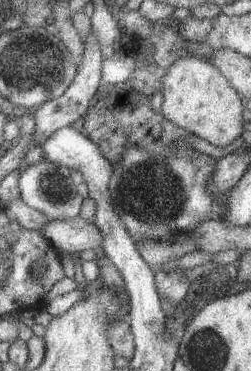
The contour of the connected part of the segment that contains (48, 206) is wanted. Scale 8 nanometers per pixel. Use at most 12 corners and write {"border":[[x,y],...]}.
{"border":[[46,159],[21,173],[20,197],[51,220],[79,217],[71,169]]}

